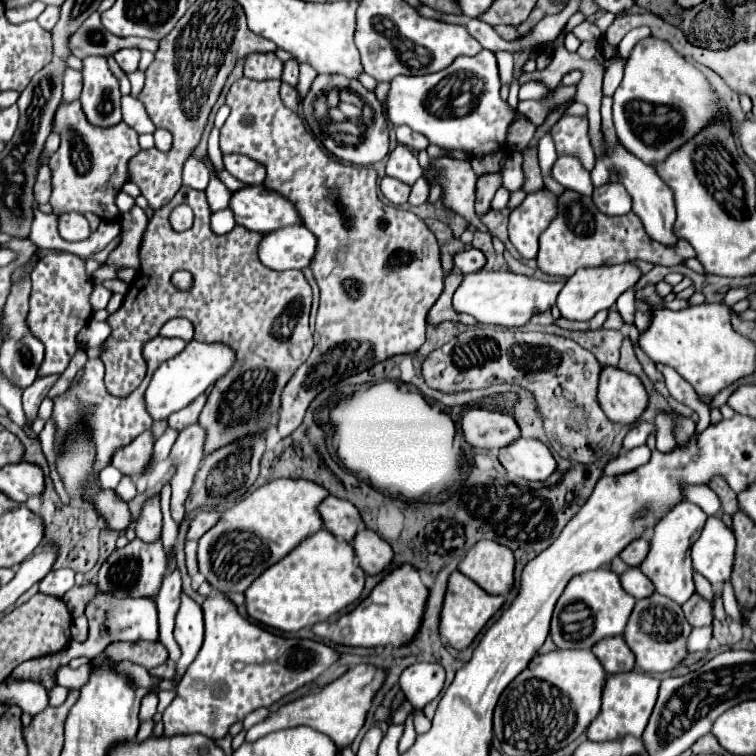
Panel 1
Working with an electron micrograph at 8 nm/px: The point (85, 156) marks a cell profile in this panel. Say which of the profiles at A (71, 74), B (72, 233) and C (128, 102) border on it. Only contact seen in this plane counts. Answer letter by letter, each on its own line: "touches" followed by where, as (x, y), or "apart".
A: touches (70, 101)
B: touches (71, 211)
C: touches (131, 127)

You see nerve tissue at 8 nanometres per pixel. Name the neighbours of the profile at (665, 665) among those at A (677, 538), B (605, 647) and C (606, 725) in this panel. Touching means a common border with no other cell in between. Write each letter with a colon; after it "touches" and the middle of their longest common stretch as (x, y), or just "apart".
A: touches (668, 597)
B: touches (631, 650)
C: touches (648, 673)

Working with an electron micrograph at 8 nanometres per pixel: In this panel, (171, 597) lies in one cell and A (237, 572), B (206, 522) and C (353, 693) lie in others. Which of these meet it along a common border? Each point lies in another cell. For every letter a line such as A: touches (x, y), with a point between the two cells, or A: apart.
A: apart
B: apart
C: apart

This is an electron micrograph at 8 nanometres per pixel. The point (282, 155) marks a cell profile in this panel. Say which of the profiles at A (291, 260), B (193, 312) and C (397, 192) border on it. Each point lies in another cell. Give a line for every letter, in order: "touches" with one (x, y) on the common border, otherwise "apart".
A: touches (316, 242)
B: touches (293, 374)
C: touches (378, 190)

